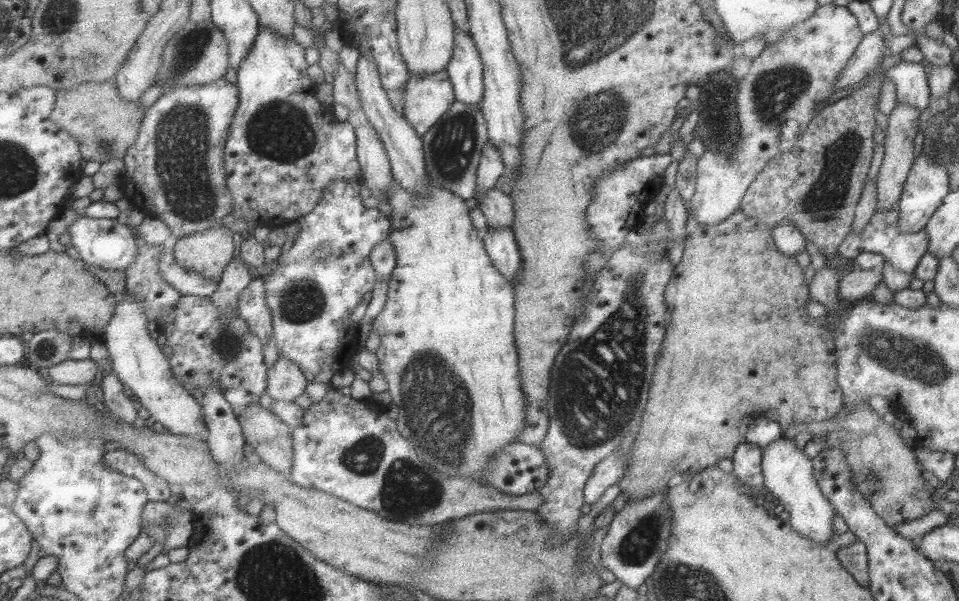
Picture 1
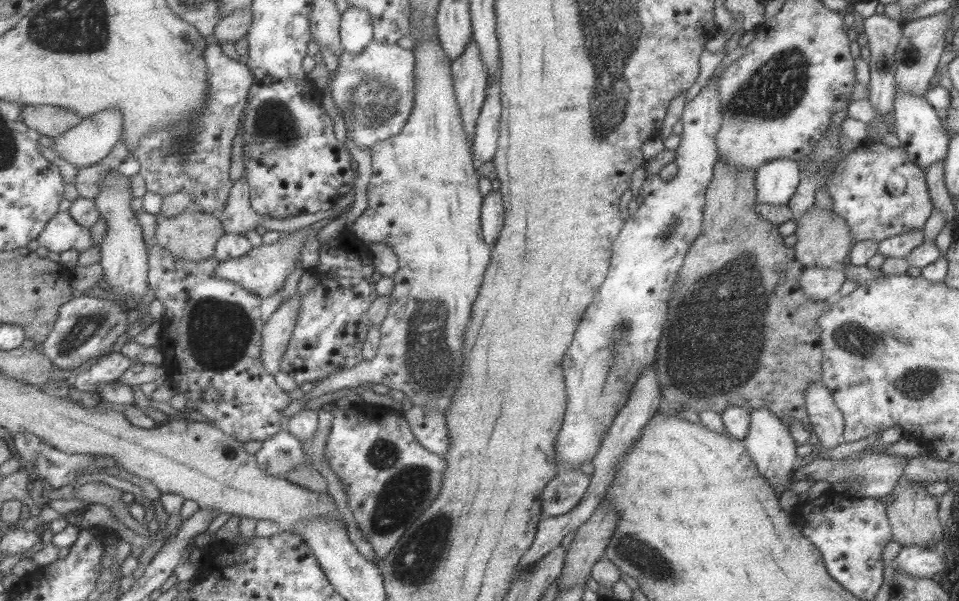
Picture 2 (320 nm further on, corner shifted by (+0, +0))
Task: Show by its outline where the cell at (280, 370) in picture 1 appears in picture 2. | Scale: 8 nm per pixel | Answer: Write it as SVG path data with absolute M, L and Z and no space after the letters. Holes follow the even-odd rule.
M293 296L291 300L283 302L282 306L268 320L263 331L262 357L267 370L273 375L282 374L282 356L287 353L291 344L301 309L301 296Z

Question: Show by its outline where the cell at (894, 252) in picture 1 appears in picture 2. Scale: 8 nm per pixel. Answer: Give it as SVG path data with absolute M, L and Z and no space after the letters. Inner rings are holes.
M861 142L837 162L830 176L830 182L826 184L826 191L832 199L832 211L844 218L855 241L871 239L879 242L896 234L921 229L934 209L922 166L914 163L902 146L893 148L880 142ZM889 178L901 178L905 182L901 194L887 193L885 182Z

